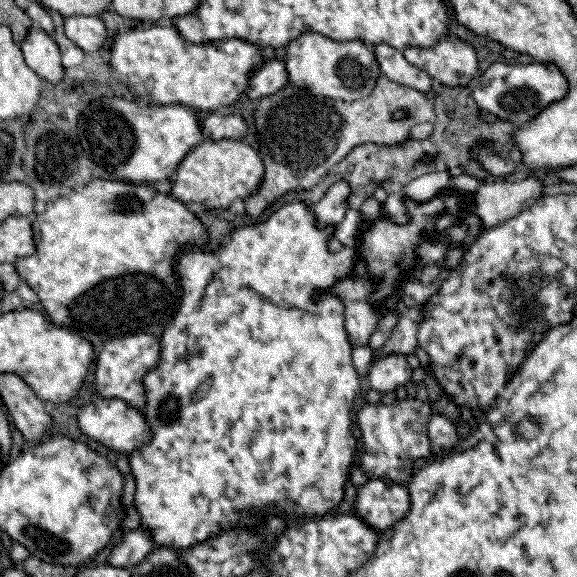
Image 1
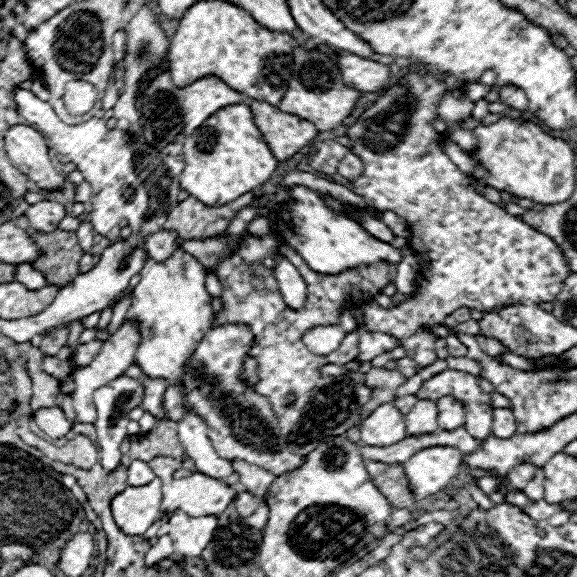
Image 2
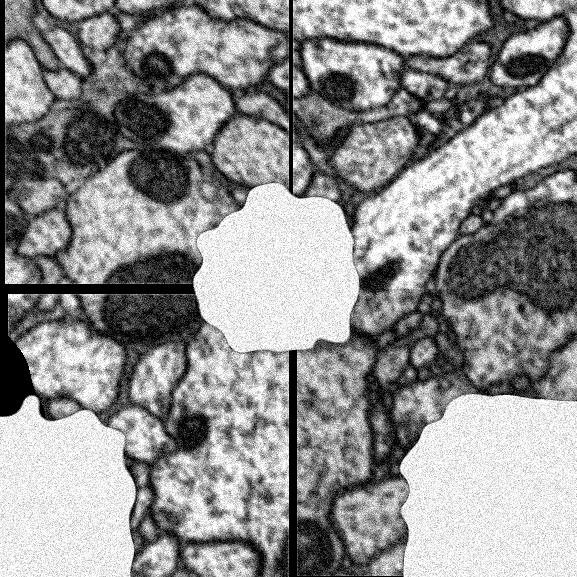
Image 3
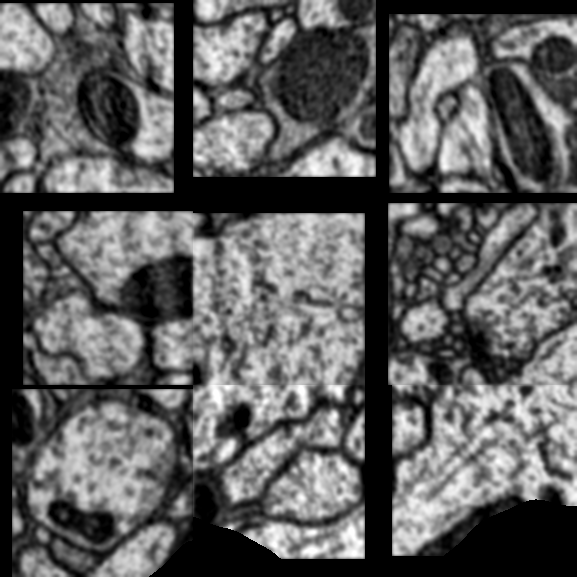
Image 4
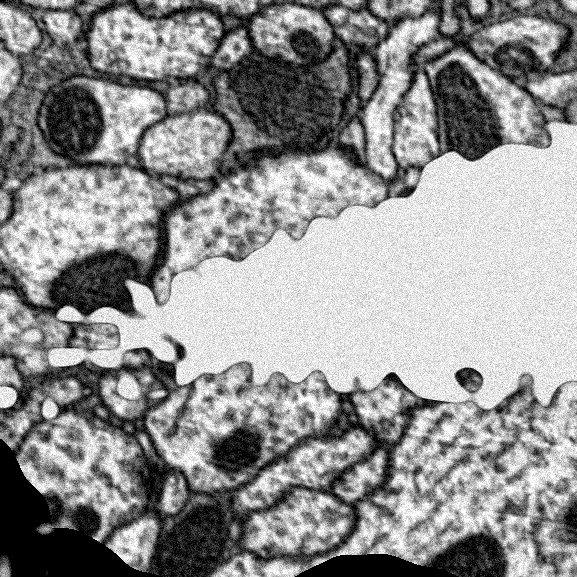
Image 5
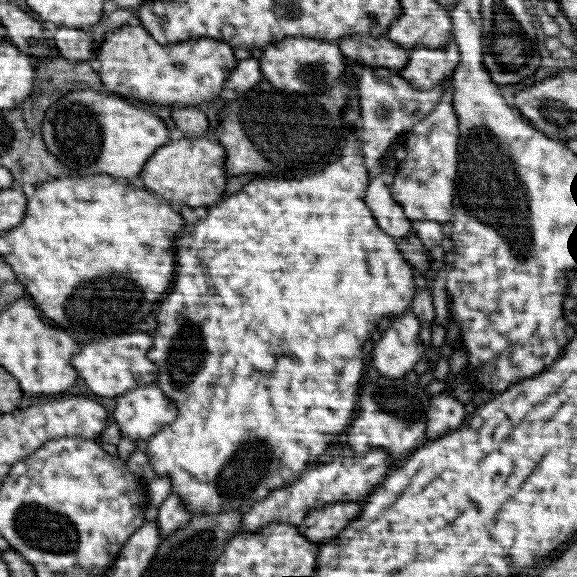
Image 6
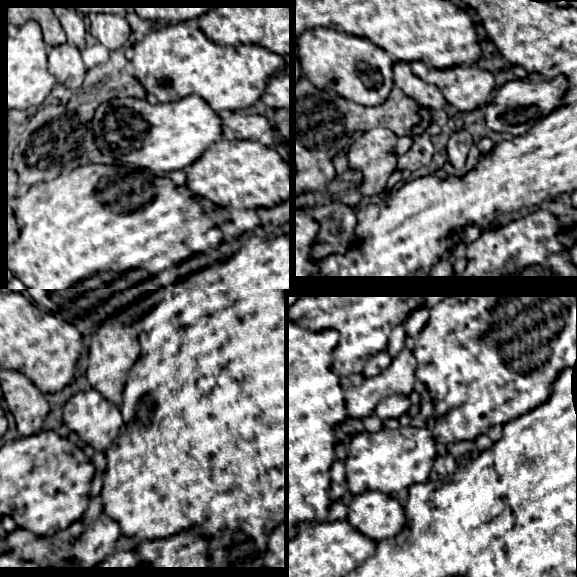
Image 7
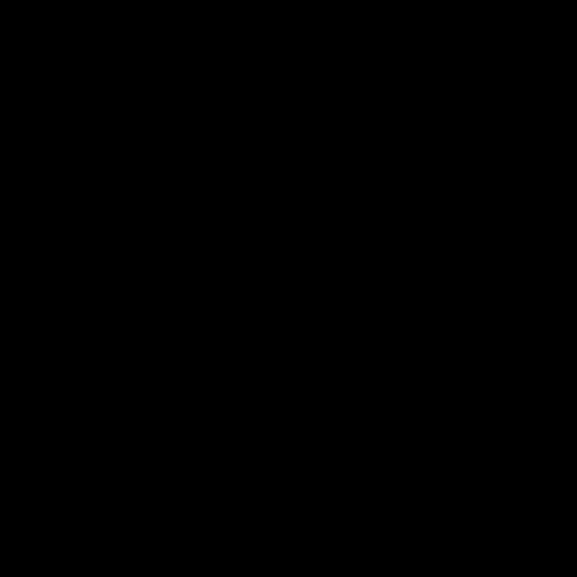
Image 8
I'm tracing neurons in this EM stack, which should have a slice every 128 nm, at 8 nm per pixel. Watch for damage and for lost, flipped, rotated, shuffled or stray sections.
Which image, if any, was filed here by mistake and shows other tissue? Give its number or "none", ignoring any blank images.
2

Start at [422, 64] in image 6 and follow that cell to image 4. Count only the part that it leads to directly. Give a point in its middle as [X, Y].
[453, 57]

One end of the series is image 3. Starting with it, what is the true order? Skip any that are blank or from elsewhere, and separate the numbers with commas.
3, 7, 1, 4, 5, 6

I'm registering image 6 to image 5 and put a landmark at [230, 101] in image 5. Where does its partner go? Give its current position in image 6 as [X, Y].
[241, 133]

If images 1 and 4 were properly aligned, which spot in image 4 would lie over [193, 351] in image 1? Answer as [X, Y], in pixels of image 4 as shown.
[208, 333]

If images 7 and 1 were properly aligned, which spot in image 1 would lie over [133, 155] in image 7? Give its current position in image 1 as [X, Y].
[135, 165]

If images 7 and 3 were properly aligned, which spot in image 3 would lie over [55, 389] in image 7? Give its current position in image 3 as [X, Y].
[98, 405]

